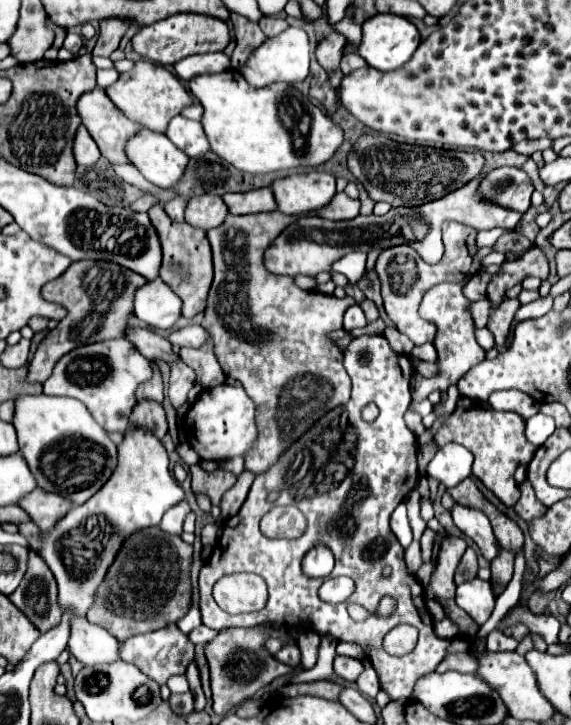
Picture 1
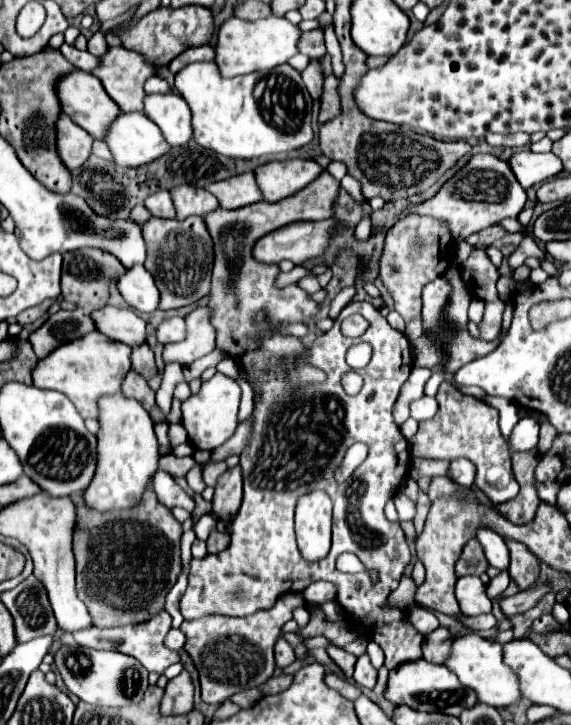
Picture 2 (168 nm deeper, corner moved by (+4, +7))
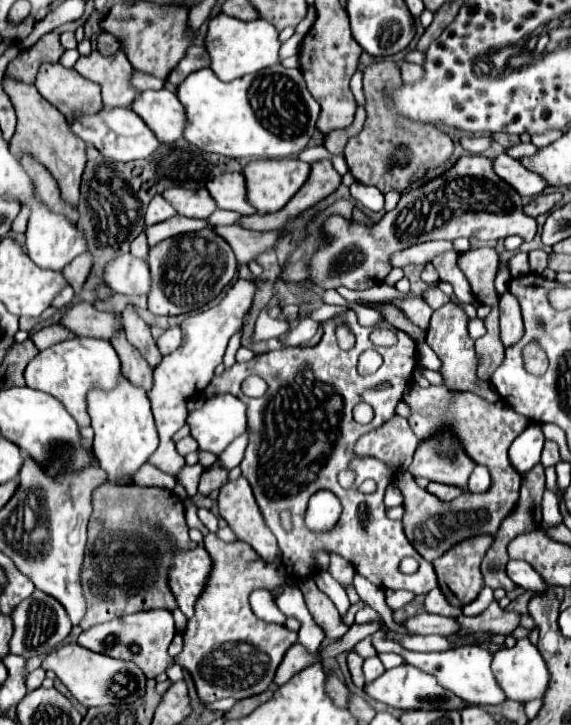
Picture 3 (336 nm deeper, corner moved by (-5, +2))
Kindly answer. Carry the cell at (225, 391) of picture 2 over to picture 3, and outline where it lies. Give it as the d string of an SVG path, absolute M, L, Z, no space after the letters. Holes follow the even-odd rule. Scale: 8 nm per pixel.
M221 393L191 411L187 423L201 451L221 455L229 443L247 429L247 407L239 397Z

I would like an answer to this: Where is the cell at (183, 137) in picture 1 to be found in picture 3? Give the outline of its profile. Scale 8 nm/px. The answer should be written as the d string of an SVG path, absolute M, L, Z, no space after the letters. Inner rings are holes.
M167 89L143 91L131 109L153 129L161 143L175 143L185 133L185 107Z

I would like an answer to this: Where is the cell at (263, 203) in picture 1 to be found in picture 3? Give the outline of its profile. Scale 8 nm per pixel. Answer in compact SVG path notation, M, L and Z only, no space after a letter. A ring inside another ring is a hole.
M225 173L221 177L215 177L213 181L209 181L207 189L219 209L237 211L241 215L253 215L257 211L247 199L247 185L243 173Z

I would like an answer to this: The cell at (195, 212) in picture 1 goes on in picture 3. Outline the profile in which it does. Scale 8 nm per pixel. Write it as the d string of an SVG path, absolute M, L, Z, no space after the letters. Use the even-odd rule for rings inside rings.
M173 187L173 189L167 189L163 193L163 197L177 209L179 215L185 215L185 217L205 219L217 209L217 205L207 189L191 191L191 189Z

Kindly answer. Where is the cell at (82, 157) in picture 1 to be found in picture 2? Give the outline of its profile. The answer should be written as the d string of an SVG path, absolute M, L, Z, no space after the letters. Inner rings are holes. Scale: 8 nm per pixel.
M64 112L60 114L60 120L56 120L56 150L68 170L74 170L88 160L92 142L94 138L74 124L70 116L64 116Z

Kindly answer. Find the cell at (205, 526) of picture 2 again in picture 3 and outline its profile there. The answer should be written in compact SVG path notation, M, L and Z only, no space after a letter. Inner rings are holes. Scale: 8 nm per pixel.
M205 535L205 549L213 557L213 573L205 593L195 605L195 617L189 619L183 633L183 651L175 663L185 667L197 685L203 703L213 703L223 697L247 699L263 693L275 677L275 671L285 651L297 641L297 633L285 625L265 623L257 619L249 607L249 593L255 589L269 589L287 580L281 561L265 563L247 543L225 543L217 535Z

